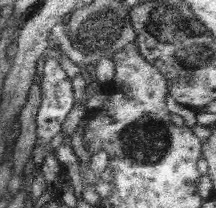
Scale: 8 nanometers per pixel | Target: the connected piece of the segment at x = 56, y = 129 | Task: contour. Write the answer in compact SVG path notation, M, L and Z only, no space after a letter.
M45 55L40 83L42 104L37 116L38 145L47 145L61 131L67 115L75 107L77 99L71 79L55 57Z

